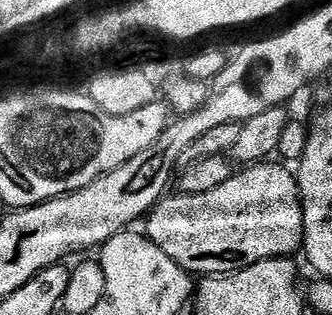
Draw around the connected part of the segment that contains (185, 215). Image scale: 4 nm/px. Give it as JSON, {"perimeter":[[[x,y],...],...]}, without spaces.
{"perimeter":[[[274,161],[247,166],[224,181],[224,185],[206,193],[174,193],[174,196],[171,194],[163,198],[149,212],[145,220],[145,234],[149,235],[156,246],[164,249],[172,261],[176,261],[195,277],[227,275],[265,259],[293,256],[293,251],[297,252],[302,246],[302,201],[298,194],[298,181],[291,168],[289,171],[286,167],[277,167],[270,162]]]}

